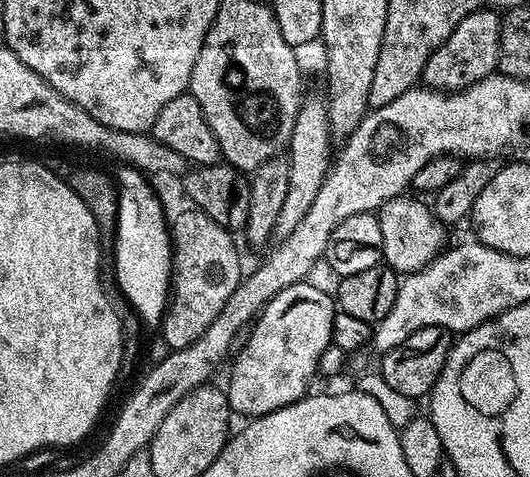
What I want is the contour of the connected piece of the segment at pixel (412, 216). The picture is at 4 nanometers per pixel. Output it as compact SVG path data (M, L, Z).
M409 194L391 198L376 213L379 230L383 230L381 254L384 263L398 274L418 272L441 255L445 244L446 225L437 219L432 207L421 200L412 200Z

